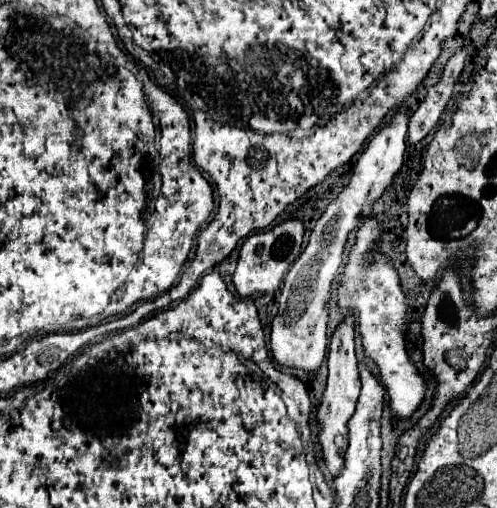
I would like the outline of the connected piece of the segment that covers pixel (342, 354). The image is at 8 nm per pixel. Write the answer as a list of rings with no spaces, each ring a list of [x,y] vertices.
[[[346,319],[336,325],[332,339],[330,339],[330,351],[328,351],[328,385],[322,397],[322,405],[318,409],[318,423],[322,425],[322,431],[318,435],[322,453],[326,459],[326,467],[336,475],[342,469],[344,451],[348,447],[348,431],[346,421],[352,417],[356,401],[360,395],[360,377],[356,367],[356,353],[354,353],[354,321]]]

